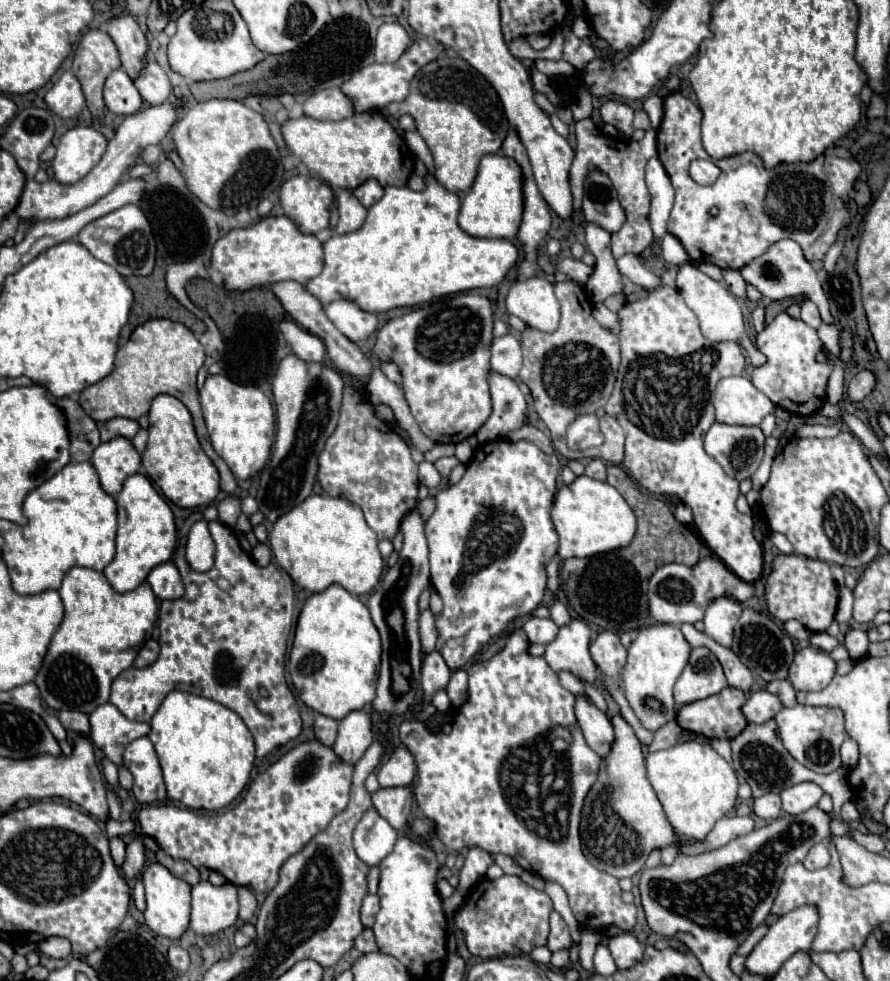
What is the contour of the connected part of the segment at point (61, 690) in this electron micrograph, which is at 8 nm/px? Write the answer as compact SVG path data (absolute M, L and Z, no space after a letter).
M75 566L65 574L59 594L65 604L65 616L49 644L47 656L45 656L43 666L35 678L35 684L41 690L41 698L51 708L79 710L83 714L91 714L91 710L109 702L109 692L111 692L113 680L133 664L139 648L143 646L143 642L147 638L147 632L155 626L157 610L159 610L157 600L147 582L143 582L137 590L121 594L111 588L111 584L107 582L103 572L91 570L91 568L81 568L81 566Z

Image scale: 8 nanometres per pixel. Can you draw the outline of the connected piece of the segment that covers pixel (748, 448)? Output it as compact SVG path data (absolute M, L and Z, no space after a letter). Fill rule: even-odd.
M715 422L703 440L705 452L739 482L751 478L763 458L765 436L757 426L729 426Z

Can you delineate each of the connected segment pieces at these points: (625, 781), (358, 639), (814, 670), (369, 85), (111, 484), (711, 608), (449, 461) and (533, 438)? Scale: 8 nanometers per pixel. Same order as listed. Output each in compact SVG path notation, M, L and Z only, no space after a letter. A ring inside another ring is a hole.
M615 716L611 722L615 728L615 742L611 754L603 760L595 786L585 798L581 846L585 844L583 854L595 868L617 878L631 878L643 868L653 848L667 848L679 840L663 814L653 786L645 778L645 760L633 728L621 716Z
M331 584L327 590L313 594L297 620L297 630L293 638L288 662L291 682L299 694L299 698L319 714L327 714L335 720L345 718L351 710L367 708L375 698L377 672L381 664L381 638L371 620L367 606L351 592L347 592L339 584Z
M807 646L795 654L789 682L795 686L795 690L823 690L831 682L835 672L837 662L829 656L829 652Z
M419 38L419 40L415 40L415 42L403 52L403 56L401 56L397 62L393 62L393 64L369 64L369 66L361 68L359 72L355 72L355 74L341 86L341 90L343 90L349 98L353 98L357 112L381 110L381 108L385 108L385 106L391 104L391 102L401 102L401 100L405 100L407 94L409 94L409 82L411 82L411 78L419 72L419 68L423 68L425 64L437 60L437 58L443 54L443 50L445 50L443 44L439 44L439 42L435 42L435 40L429 42L429 40L425 40L425 38Z
M113 438L99 444L91 458L103 490L111 496L121 492L127 476L139 472L139 460L141 456L129 438Z
M729 598L713 600L705 610L705 634L711 636L721 646L731 646L733 642L733 628L741 614L741 604Z
M441 458L441 460L435 462L435 468L437 468L437 472L439 472L443 478L447 478L449 472L451 472L457 464L459 464L457 458Z
M525 424L525 426L519 428L519 430L513 430L513 432L507 436L507 440L513 440L513 442L517 442L517 440L529 440L529 442L533 442L535 446L539 446L543 452L553 454L553 444L551 444L551 440L549 440L541 430L533 428L533 426L529 426L529 424Z

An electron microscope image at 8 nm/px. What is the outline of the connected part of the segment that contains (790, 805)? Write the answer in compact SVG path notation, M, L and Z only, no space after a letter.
M801 782L799 786L791 786L781 792L783 810L787 814L801 814L801 812L817 806L817 802L821 800L823 794L825 792L821 790L821 786L817 786L813 782Z

